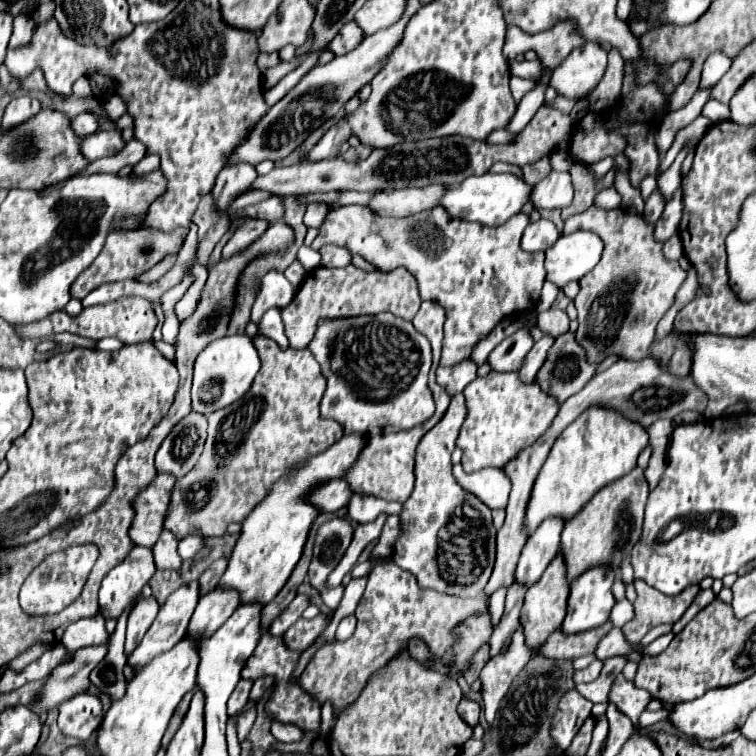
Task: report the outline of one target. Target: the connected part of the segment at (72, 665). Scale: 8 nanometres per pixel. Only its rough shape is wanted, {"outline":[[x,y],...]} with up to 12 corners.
{"outline":[[107,645],[75,651],[49,675],[33,705],[43,713],[89,689]]}

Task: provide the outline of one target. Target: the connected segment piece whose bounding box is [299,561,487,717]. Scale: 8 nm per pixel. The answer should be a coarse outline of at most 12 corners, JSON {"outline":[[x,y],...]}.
{"outline":[[375,565],[355,633],[325,641],[299,685],[335,717],[371,673],[421,639],[447,663],[455,625],[483,597],[421,589]]}

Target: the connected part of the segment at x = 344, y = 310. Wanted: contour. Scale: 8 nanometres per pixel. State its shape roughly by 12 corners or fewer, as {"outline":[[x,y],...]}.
{"outline":[[403,267],[307,273],[281,309],[289,347],[321,319],[389,311],[411,321],[421,299]]}

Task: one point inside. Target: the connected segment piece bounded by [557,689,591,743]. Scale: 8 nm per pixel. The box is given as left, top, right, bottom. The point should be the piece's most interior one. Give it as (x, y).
(575, 708)

